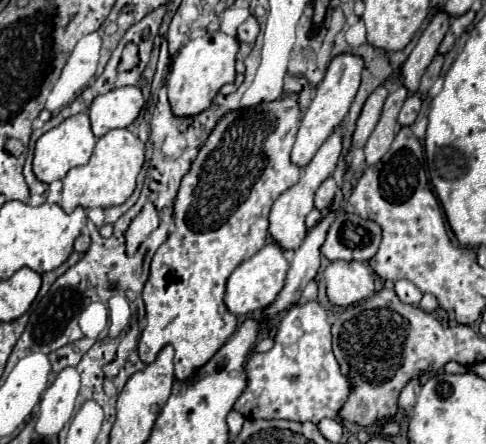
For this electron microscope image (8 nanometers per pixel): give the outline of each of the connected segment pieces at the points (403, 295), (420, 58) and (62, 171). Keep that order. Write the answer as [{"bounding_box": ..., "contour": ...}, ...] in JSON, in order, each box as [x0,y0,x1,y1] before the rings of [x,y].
[{"bounding_box":[394,279,422,305],"contour":[[[402,279],[402,281],[396,281],[394,291],[396,291],[398,299],[400,299],[400,301],[404,301],[404,303],[418,305],[418,303],[420,303],[420,299],[422,299],[420,289],[416,289],[416,285],[412,285],[412,281],[404,281],[404,279]]]},{"bounding_box":[400,9,450,93],"contour":[[[438,9],[438,13],[434,15],[430,25],[422,33],[422,37],[418,39],[416,47],[408,55],[406,63],[402,65],[400,83],[408,89],[408,93],[416,93],[418,91],[420,77],[424,75],[426,67],[432,63],[432,59],[434,59],[444,35],[448,31],[448,21],[450,21],[450,17],[442,9]]]},{"bounding_box":[32,113,96,183],"contour":[[[88,113],[72,115],[70,119],[62,121],[58,127],[50,129],[48,133],[44,133],[38,139],[36,151],[34,151],[34,163],[32,163],[34,175],[44,183],[52,183],[56,179],[62,179],[72,167],[88,163],[88,159],[90,159],[90,155],[94,151],[94,145],[96,145],[96,137],[94,137],[92,129],[90,129]]]}]

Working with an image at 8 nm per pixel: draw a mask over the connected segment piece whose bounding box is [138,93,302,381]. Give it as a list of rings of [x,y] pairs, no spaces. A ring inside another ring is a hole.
[[[290,93],[276,101],[224,113],[202,143],[190,171],[182,177],[174,199],[174,231],[158,247],[150,265],[150,277],[142,291],[148,323],[140,335],[138,353],[144,363],[152,363],[158,351],[170,343],[176,349],[176,379],[184,381],[192,369],[204,365],[204,361],[208,361],[208,357],[212,357],[212,353],[216,353],[216,349],[220,349],[220,345],[224,345],[224,341],[236,331],[238,317],[224,305],[226,279],[242,261],[264,247],[272,203],[300,179],[302,167],[290,161],[300,119],[298,95]]]

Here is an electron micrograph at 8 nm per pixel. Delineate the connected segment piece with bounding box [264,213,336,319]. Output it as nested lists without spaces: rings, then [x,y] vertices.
[[[328,213],[304,239],[304,243],[294,251],[292,255],[292,263],[290,263],[290,271],[286,277],[286,285],[282,289],[282,293],[278,295],[278,299],[266,309],[264,319],[270,319],[274,313],[280,313],[284,309],[288,309],[290,305],[296,303],[296,299],[300,297],[302,289],[306,287],[308,281],[312,281],[318,273],[320,267],[320,245],[324,243],[324,233],[328,229],[328,225],[334,221],[336,213]]]

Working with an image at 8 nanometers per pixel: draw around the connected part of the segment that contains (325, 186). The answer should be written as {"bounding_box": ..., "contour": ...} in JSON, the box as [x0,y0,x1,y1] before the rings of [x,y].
{"bounding_box":[316,177,336,211],"contour":[[[328,177],[328,179],[320,185],[320,189],[316,191],[316,209],[326,211],[326,209],[332,205],[334,193],[336,193],[336,181],[334,181],[332,177]]]}

